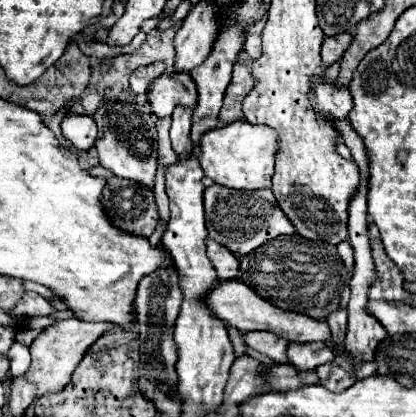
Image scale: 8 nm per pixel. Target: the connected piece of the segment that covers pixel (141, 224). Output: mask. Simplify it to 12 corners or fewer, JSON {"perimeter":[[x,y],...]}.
{"perimeter":[[107,178],[101,202],[107,218],[123,232],[149,238],[157,226],[155,196],[149,188]]}

